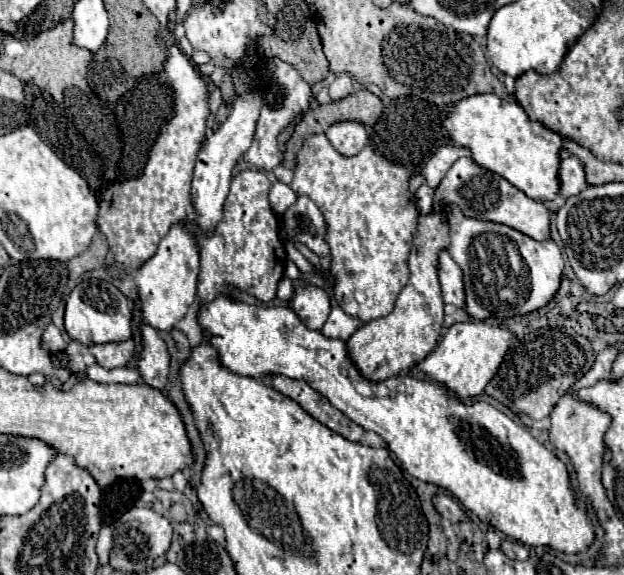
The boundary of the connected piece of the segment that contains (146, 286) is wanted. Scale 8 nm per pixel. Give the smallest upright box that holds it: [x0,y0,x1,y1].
[134,225,200,331]

